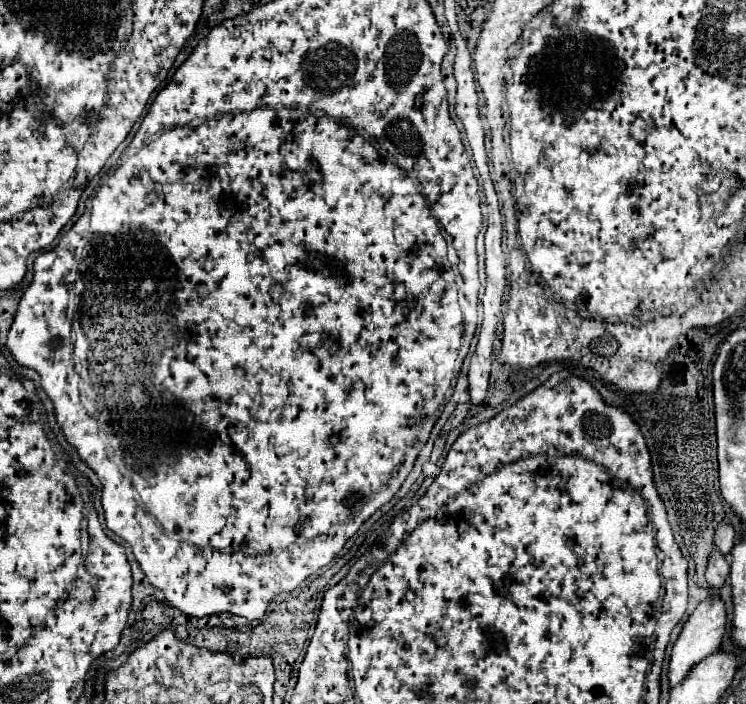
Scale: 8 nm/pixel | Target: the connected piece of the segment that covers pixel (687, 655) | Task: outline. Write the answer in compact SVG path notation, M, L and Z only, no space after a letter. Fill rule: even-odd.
M707 597L697 605L697 609L685 621L685 625L683 625L675 645L673 645L673 651L671 651L671 661L669 661L669 683L671 683L671 687L677 685L681 679L685 679L685 675L701 659L705 659L707 655L711 655L713 651L717 651L721 647L725 625L727 625L727 611L725 611L725 603L721 599Z

